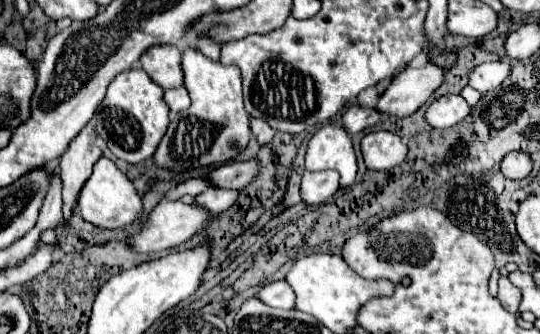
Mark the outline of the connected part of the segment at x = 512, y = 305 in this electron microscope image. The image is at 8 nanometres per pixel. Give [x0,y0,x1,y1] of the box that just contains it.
[499,277,521,313]

